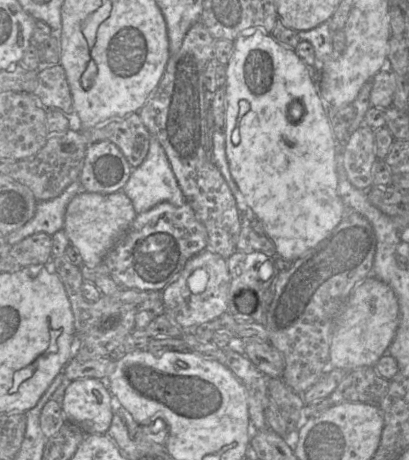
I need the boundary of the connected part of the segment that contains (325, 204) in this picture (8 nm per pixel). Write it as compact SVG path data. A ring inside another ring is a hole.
M254 29L239 35L234 40L234 50L226 65L226 122L225 150L231 176L243 194L252 214L258 218L264 227L265 235L272 241L276 256L295 261L324 240L331 231L340 223L347 207L338 194L338 177L336 170L336 141L327 117L327 106L323 101L318 85L311 75L310 68L299 58L294 49L286 47L275 40L271 34L262 29ZM300 102L303 112L299 118L293 118L290 114L292 103Z

